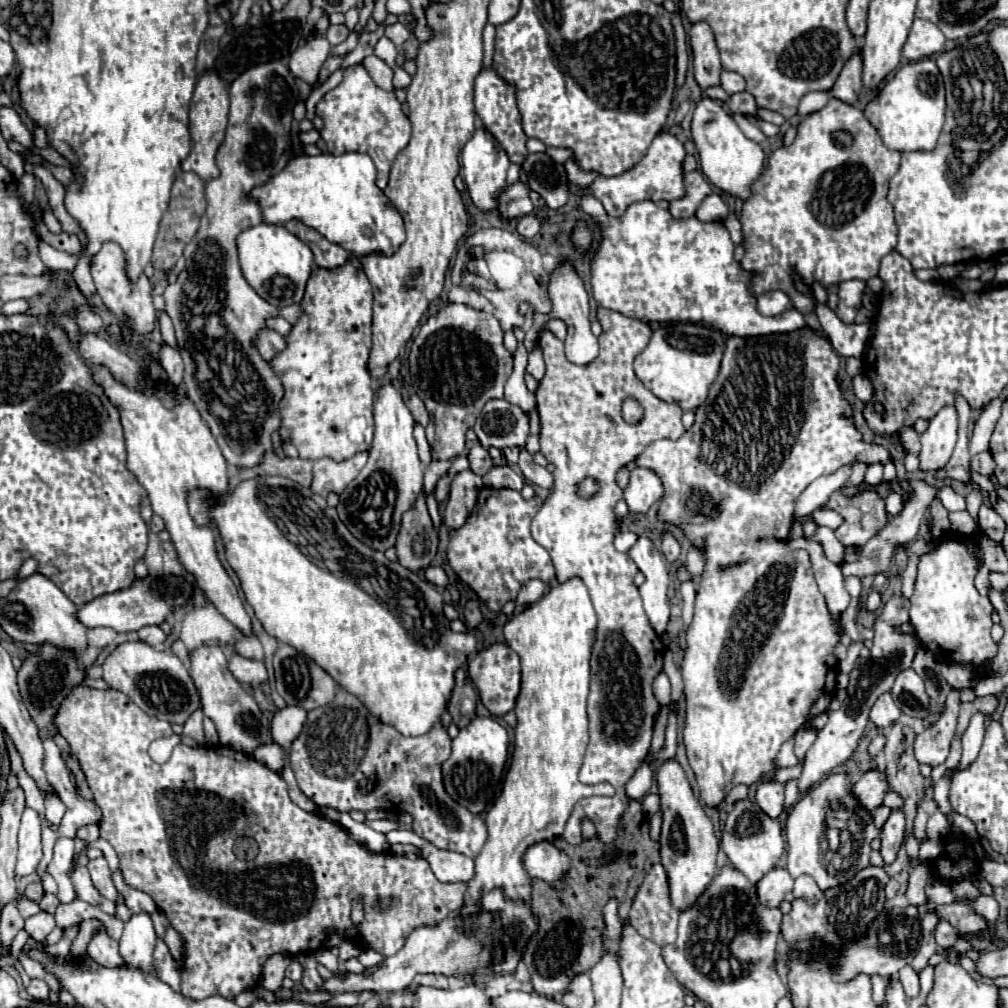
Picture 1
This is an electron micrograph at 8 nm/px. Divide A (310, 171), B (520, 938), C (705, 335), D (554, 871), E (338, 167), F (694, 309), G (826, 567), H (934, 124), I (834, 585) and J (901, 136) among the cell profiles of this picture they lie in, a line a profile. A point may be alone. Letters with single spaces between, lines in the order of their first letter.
A E
B
C
D
F
G I
H J

